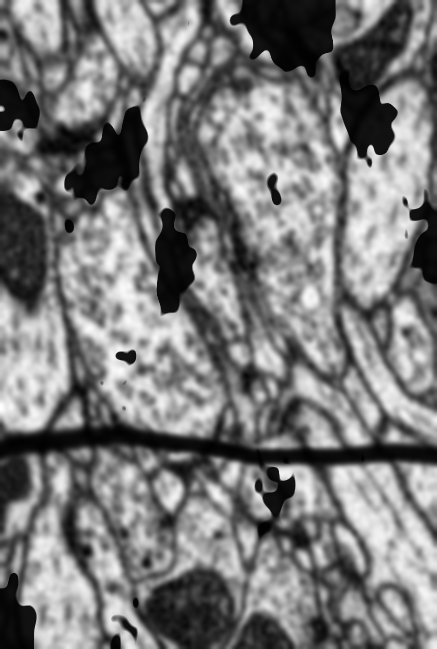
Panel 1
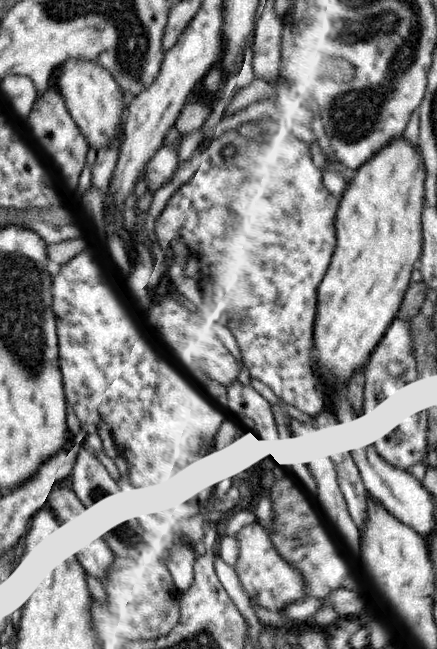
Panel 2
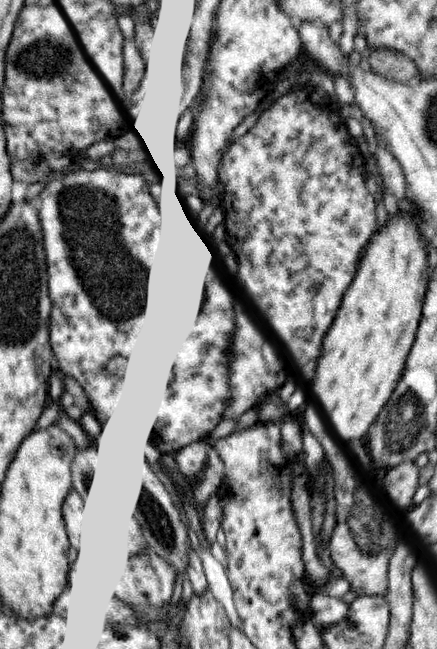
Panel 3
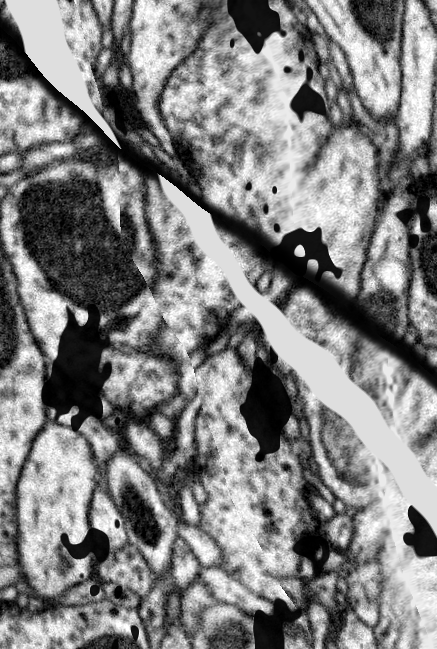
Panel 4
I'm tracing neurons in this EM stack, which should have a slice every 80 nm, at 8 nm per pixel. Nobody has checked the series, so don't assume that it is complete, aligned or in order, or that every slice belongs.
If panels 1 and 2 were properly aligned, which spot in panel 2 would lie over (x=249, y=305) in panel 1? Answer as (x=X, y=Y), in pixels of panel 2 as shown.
(x=225, y=345)

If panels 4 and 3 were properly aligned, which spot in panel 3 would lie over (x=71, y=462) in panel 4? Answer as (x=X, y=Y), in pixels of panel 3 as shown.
(x=58, y=466)

